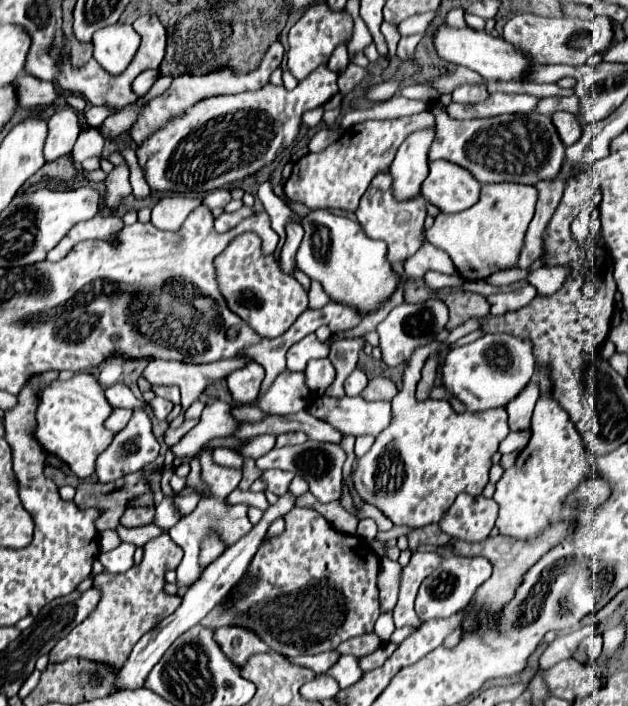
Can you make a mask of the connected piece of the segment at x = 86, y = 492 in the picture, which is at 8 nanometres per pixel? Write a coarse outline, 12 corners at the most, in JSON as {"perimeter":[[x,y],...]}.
{"perimeter":[[145,473],[113,483],[81,481],[75,503],[103,509],[99,531],[115,529],[125,503],[149,491]]}

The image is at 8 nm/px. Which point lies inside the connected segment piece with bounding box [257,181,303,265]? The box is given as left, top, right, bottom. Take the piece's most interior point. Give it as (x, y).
(280, 214)

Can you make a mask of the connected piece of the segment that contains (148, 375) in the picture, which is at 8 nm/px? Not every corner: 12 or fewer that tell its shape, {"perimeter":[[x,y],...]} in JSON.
{"perimeter":[[155,359],[143,377],[179,385],[187,409],[205,387],[247,359],[181,363]]}

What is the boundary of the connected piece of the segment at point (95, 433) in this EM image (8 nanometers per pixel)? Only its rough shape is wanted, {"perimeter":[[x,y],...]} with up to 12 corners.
{"perimeter":[[93,375],[41,393],[35,437],[77,477],[111,443]]}

